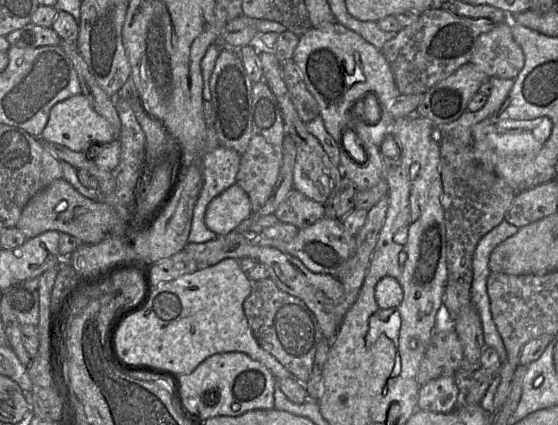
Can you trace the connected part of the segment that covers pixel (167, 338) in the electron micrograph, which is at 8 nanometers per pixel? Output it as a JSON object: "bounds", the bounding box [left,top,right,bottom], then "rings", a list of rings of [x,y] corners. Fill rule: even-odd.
{"bounds":[115,258,294,379],"rings":[[[226,258],[215,265],[200,267],[172,281],[153,286],[146,306],[119,326],[115,334],[115,347],[119,357],[132,366],[149,366],[179,375],[192,373],[206,358],[226,352],[242,352],[266,366],[276,379],[294,378],[271,354],[259,345],[244,313],[243,303],[250,295],[252,281],[233,258]]]}

